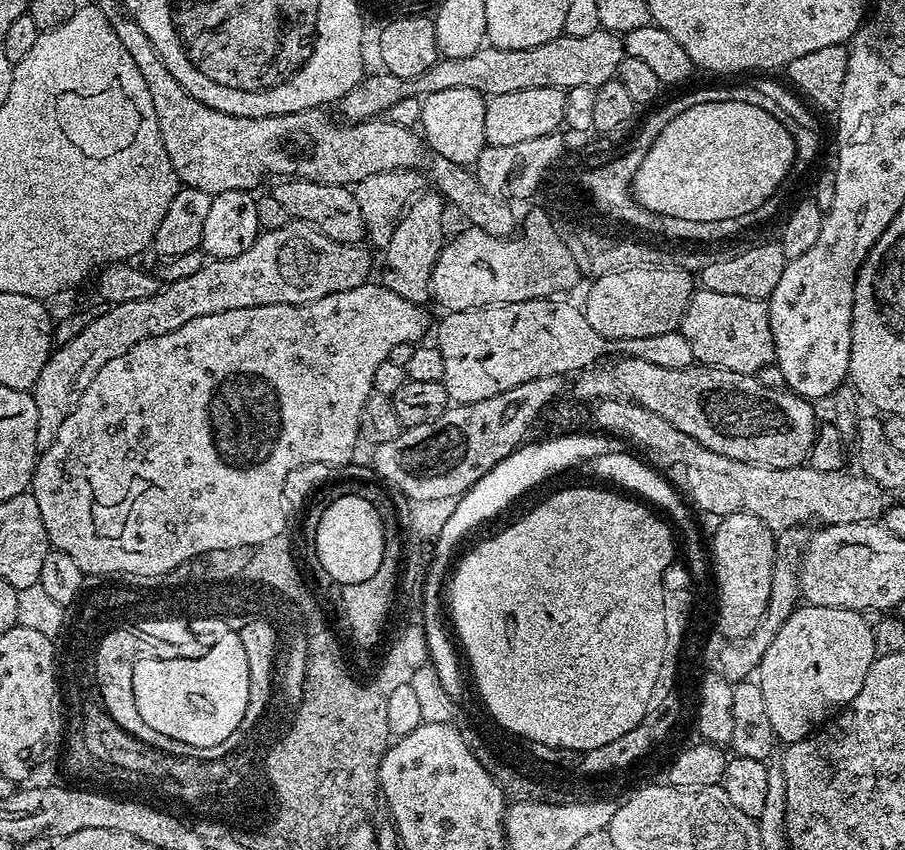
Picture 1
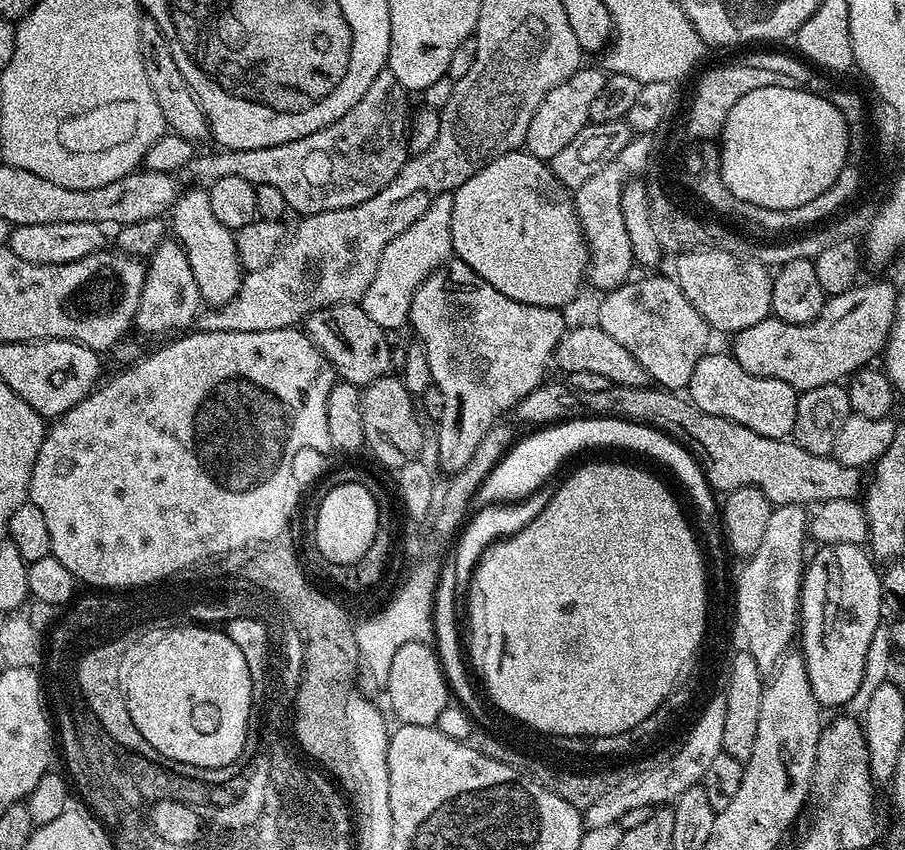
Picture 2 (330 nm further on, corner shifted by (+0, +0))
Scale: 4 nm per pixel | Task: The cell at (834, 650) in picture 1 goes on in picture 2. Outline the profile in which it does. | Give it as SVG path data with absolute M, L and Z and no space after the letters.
M830 544L819 549L820 553L816 557L807 561L804 578L800 582L800 619L798 621L798 648L804 658L806 666L806 674L810 678L810 690L814 694L814 698L819 702L821 709L828 708L843 709L851 702L852 697L858 691L858 686L862 684L863 670L866 663L866 650L869 649L870 640L874 637L874 632L882 623L882 609L884 608L884 591L881 588L881 573L876 570L873 557L859 544Z

